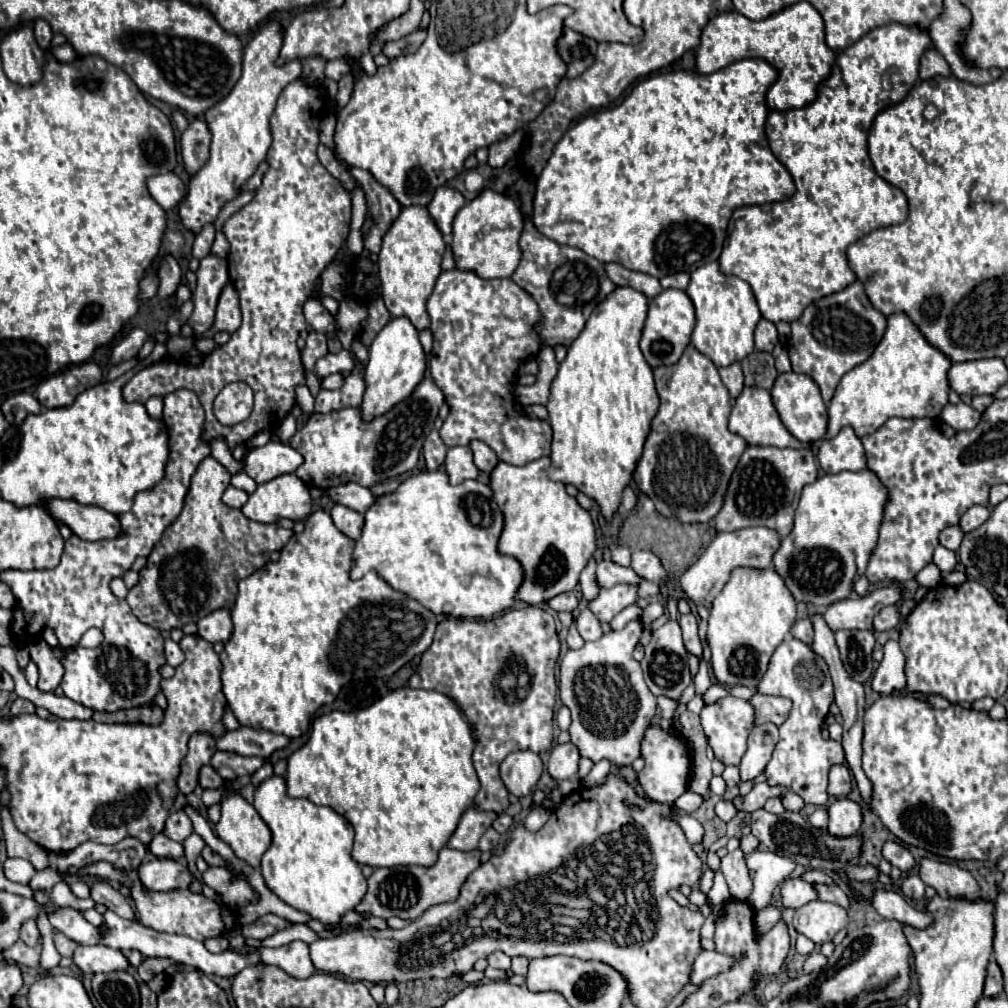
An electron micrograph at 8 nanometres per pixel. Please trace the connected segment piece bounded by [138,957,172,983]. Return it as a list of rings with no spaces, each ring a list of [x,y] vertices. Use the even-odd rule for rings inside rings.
[[[144,957],[144,961],[138,965],[138,975],[144,983],[148,983],[154,975],[158,973],[164,973],[168,969],[168,965],[172,965],[172,961],[168,959],[150,959],[150,957]]]

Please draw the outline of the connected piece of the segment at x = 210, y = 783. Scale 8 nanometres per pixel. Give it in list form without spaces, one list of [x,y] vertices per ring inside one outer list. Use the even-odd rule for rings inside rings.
[[[204,765],[202,769],[200,769],[200,785],[202,785],[202,789],[216,789],[216,787],[220,787],[222,785],[222,777],[216,773],[216,769],[212,767],[212,765]]]

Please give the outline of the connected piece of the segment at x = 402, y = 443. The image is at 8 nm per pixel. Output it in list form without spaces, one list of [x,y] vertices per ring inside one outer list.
[[[426,377],[406,401],[400,401],[390,413],[374,419],[370,425],[362,423],[358,409],[340,409],[326,415],[312,413],[308,423],[288,441],[288,445],[304,457],[296,475],[308,487],[318,489],[328,489],[346,481],[372,487],[374,483],[402,477],[416,467],[422,443],[434,429],[434,419],[442,403],[444,393],[430,377]]]

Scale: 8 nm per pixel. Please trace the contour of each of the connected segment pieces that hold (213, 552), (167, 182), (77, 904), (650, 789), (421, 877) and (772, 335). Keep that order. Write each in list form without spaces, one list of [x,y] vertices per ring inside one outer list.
[[[206,457],[202,465],[198,465],[188,495],[184,499],[182,513],[166,529],[160,543],[148,555],[148,565],[140,571],[138,585],[132,587],[126,595],[132,613],[144,625],[150,625],[152,629],[158,631],[172,631],[172,629],[182,629],[188,623],[198,623],[202,617],[206,617],[206,613],[212,613],[214,609],[232,609],[238,595],[238,581],[262,569],[270,561],[270,553],[280,551],[294,535],[294,531],[288,531],[280,525],[264,525],[250,521],[242,515],[240,509],[224,505],[222,493],[228,485],[230,485],[230,473],[214,457]]]
[[[162,173],[162,175],[152,175],[146,181],[150,195],[162,209],[172,209],[178,205],[186,193],[184,183],[174,175],[174,173]]]
[[[58,883],[54,885],[54,889],[50,889],[48,893],[50,901],[54,905],[62,905],[62,907],[72,907],[72,909],[78,909],[78,911],[86,911],[86,909],[94,909],[94,901],[92,899],[78,899],[70,887],[66,883]]]
[[[652,725],[644,735],[642,755],[646,759],[646,765],[638,773],[638,781],[646,797],[650,797],[652,801],[660,801],[660,803],[674,803],[688,789],[690,757],[688,757],[686,741],[680,741],[680,737],[672,733],[664,733],[658,725]]]
[[[444,847],[438,855],[438,861],[432,867],[410,865],[410,867],[374,869],[374,873],[368,877],[368,891],[358,911],[368,911],[382,919],[400,917],[400,919],[414,921],[422,917],[432,905],[456,901],[468,875],[480,867],[480,855],[482,855],[480,849],[456,851],[456,849]]]
[[[760,319],[760,323],[756,325],[756,331],[754,331],[754,341],[756,341],[756,349],[758,351],[772,351],[774,345],[778,343],[778,333],[776,333],[776,327],[774,323],[766,321],[766,319]]]

